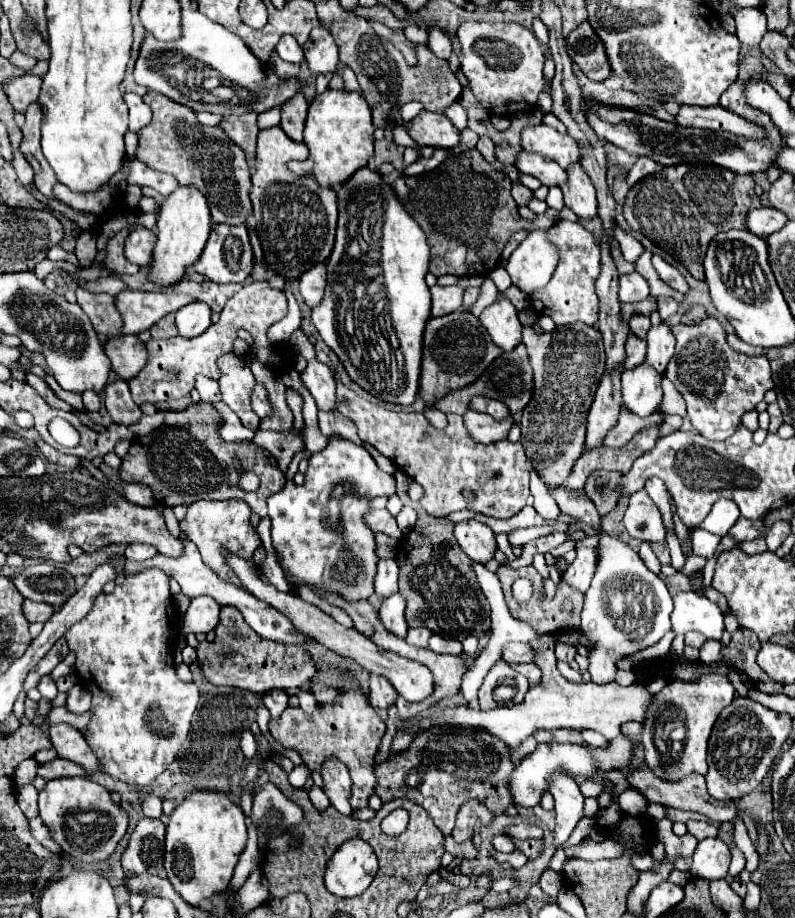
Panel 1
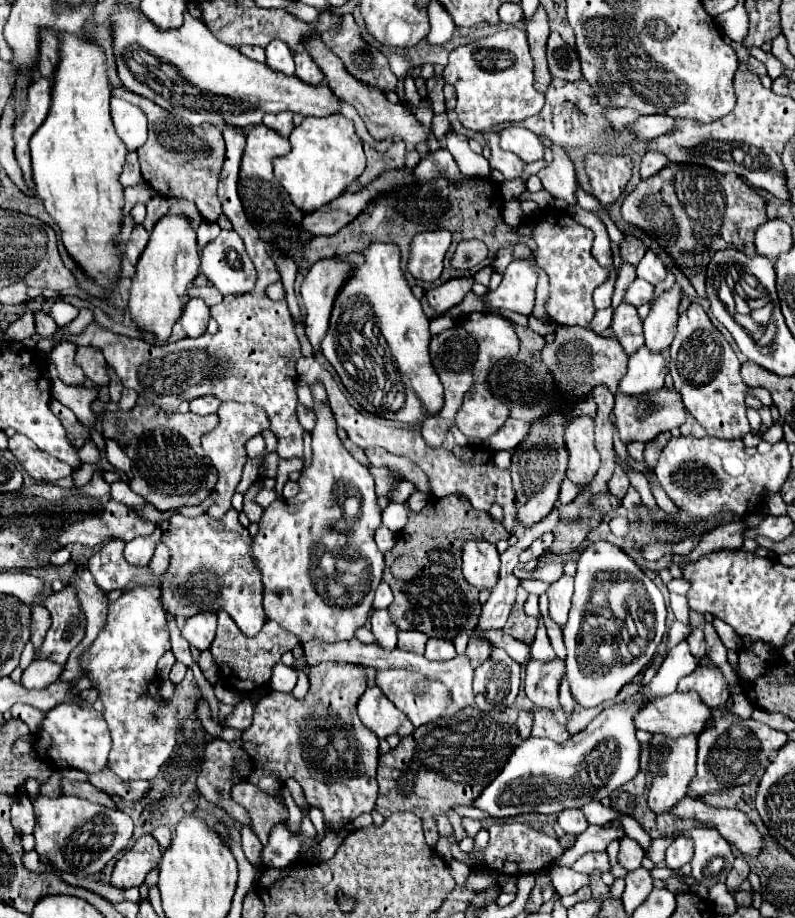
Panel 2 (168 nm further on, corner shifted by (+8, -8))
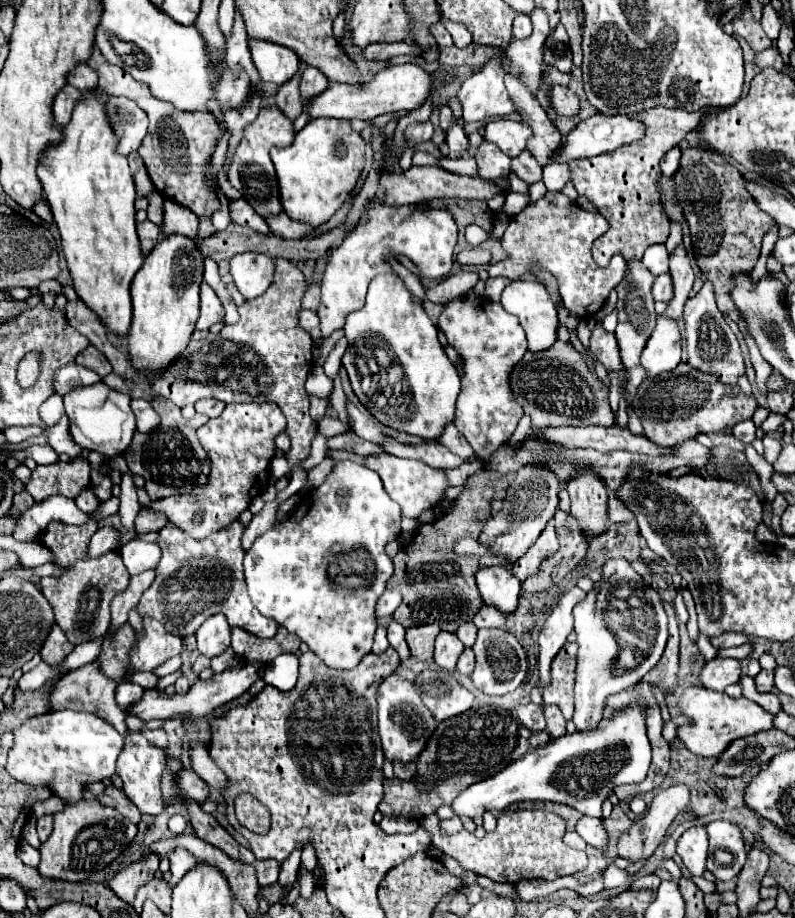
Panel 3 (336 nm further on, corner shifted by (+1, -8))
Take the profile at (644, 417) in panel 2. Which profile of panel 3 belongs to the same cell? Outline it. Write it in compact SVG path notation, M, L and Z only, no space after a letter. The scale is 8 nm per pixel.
M680 362L674 370L670 370L670 374L646 378L634 398L634 410L642 420L646 438L668 448L688 438L696 438L698 434L718 432L748 420L756 408L756 398L744 394L740 386L738 390L726 390L718 378L710 378L710 374L702 374L700 370L686 366L686 362Z

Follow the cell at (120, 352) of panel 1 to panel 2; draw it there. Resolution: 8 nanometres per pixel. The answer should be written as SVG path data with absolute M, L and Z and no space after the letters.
M79 346L75 362L83 368L85 376L95 382L97 386L107 386L109 384L109 372L107 372L107 362L103 358L103 352L93 346Z

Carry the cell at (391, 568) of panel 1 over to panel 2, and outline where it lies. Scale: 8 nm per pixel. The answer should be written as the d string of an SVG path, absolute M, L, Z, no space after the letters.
M381 582L379 588L375 590L375 602L373 602L373 608L387 608L391 602L393 602L391 588L389 588L385 582Z

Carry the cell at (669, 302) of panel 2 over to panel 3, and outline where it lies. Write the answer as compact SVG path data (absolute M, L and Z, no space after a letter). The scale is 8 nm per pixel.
M682 242L670 252L670 274L674 280L674 300L668 302L668 310L664 314L680 318L684 302L688 300L688 292L694 282L694 270Z

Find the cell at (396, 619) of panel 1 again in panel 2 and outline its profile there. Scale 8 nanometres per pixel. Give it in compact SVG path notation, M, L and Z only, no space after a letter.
M373 610L371 614L371 630L377 638L377 642L387 648L393 650L397 646L397 626L391 622L391 616L387 610Z

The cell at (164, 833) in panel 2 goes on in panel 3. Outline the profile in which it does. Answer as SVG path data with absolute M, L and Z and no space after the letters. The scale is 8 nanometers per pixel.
M174 850L170 856L170 872L172 872L172 880L169 881L174 886L188 870L192 870L192 866L198 864L198 860L188 852L188 850Z

